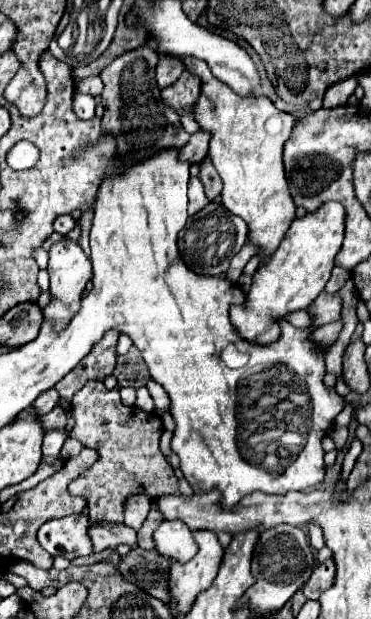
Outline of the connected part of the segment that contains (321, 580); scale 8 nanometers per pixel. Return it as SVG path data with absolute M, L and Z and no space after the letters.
M327 559L327 561L319 563L319 567L315 567L311 579L307 581L307 587L303 587L303 595L307 599L317 601L319 593L323 593L327 587L331 587L333 577L335 577L335 563L333 563L333 559Z

